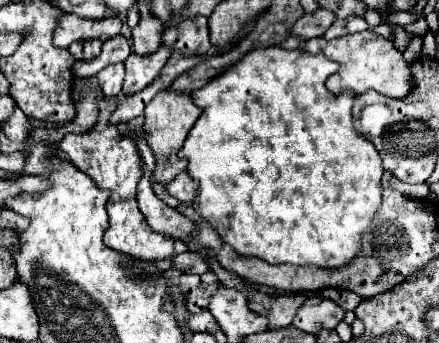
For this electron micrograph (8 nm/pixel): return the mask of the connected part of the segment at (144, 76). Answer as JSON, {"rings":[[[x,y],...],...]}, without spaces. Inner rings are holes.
{"rings":[[[159,47],[159,51],[153,53],[151,57],[139,57],[139,55],[131,53],[125,61],[127,77],[123,81],[123,93],[131,95],[131,93],[145,89],[159,75],[159,71],[165,65],[169,55],[171,53],[167,53],[167,49],[163,49],[163,47]]]}

